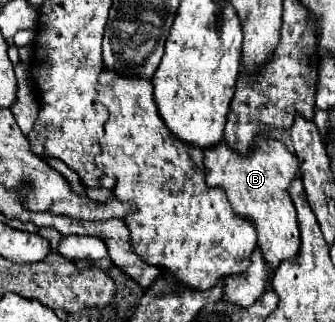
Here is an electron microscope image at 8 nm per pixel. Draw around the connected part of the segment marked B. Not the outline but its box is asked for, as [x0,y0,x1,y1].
[204,140,300,272]

